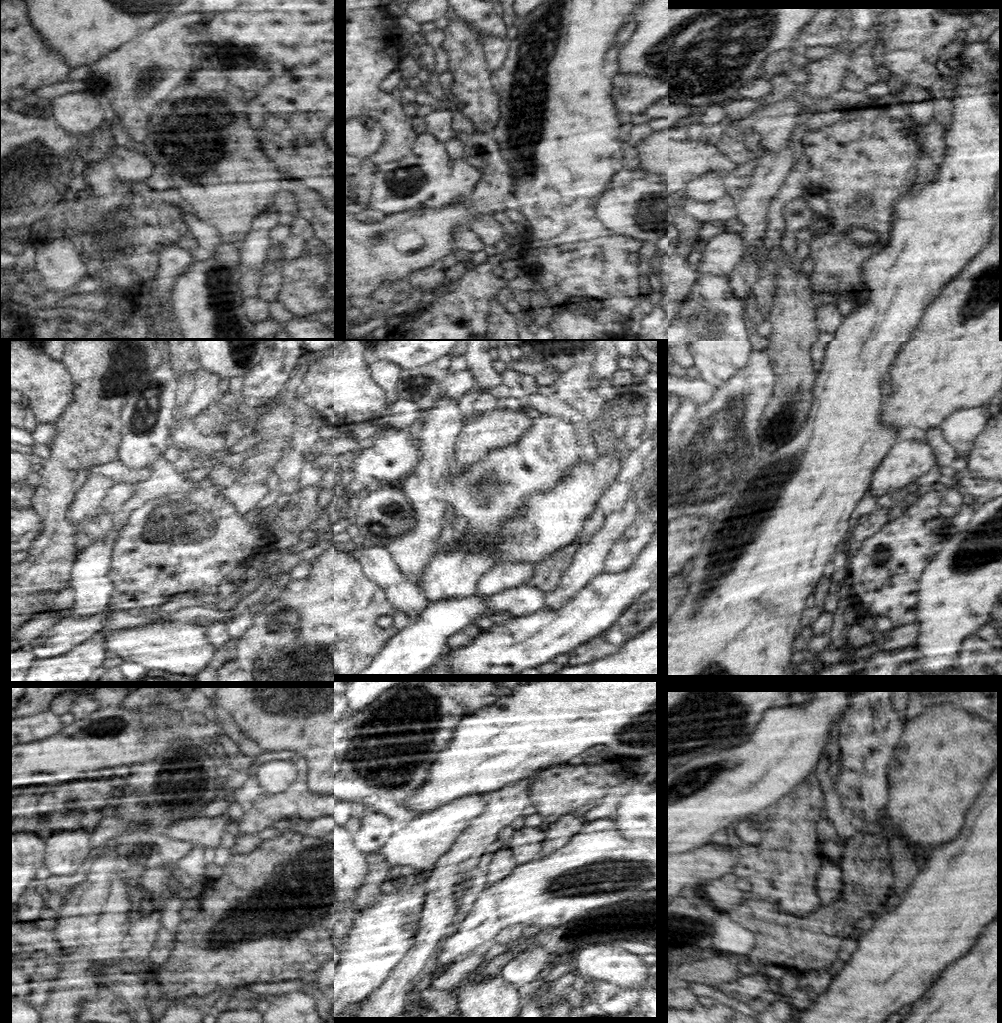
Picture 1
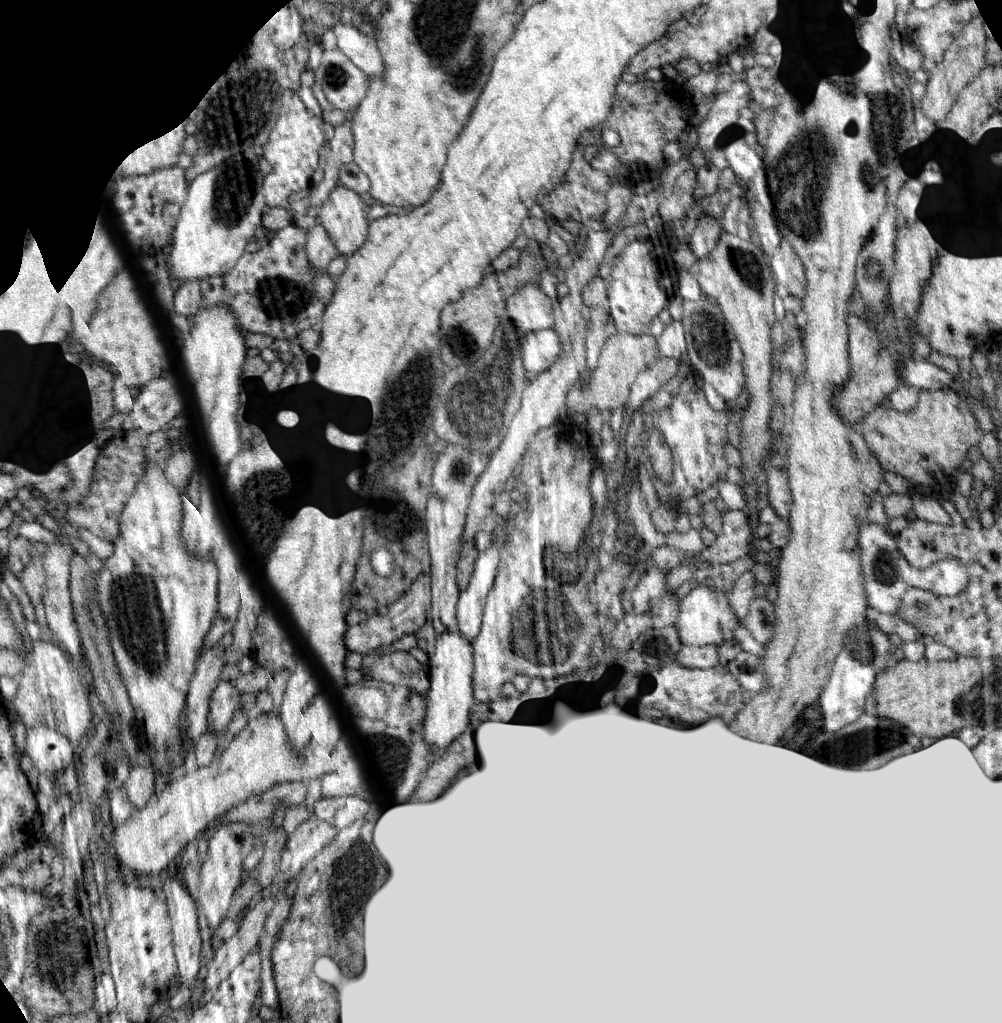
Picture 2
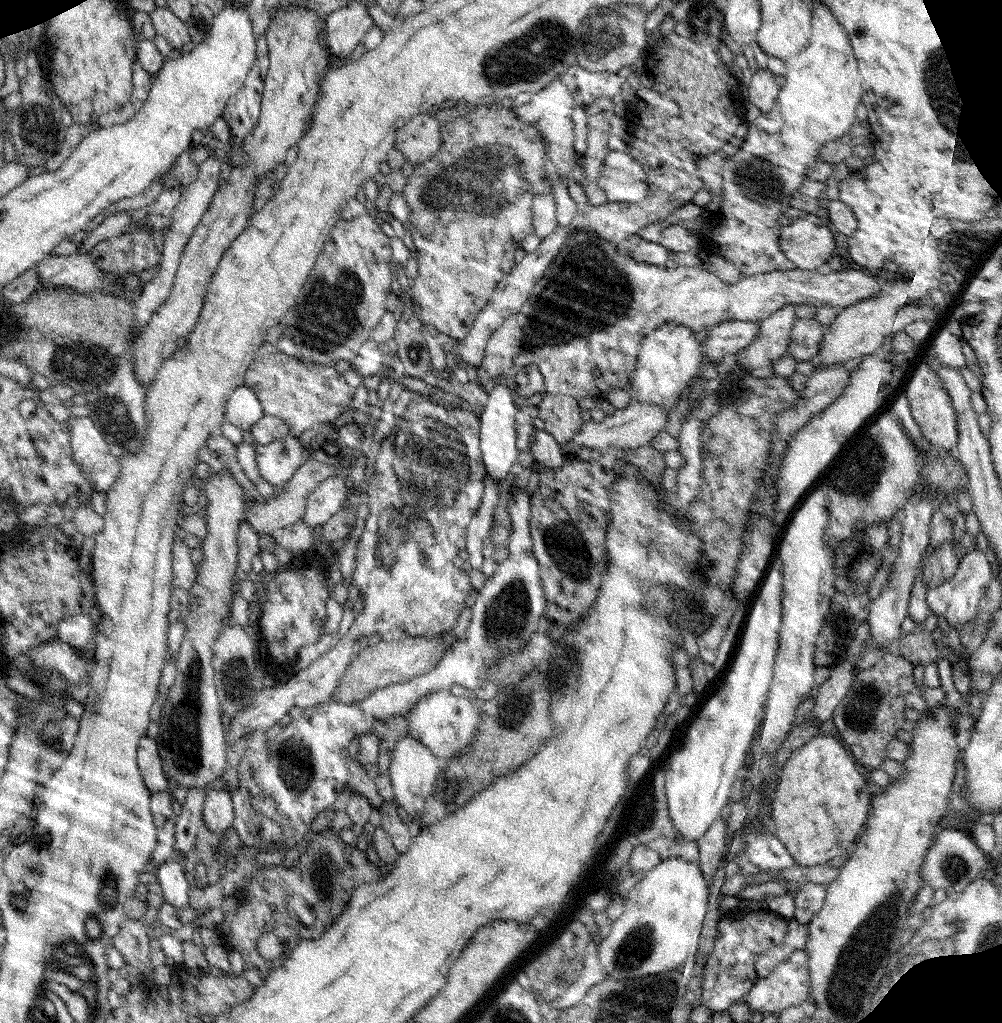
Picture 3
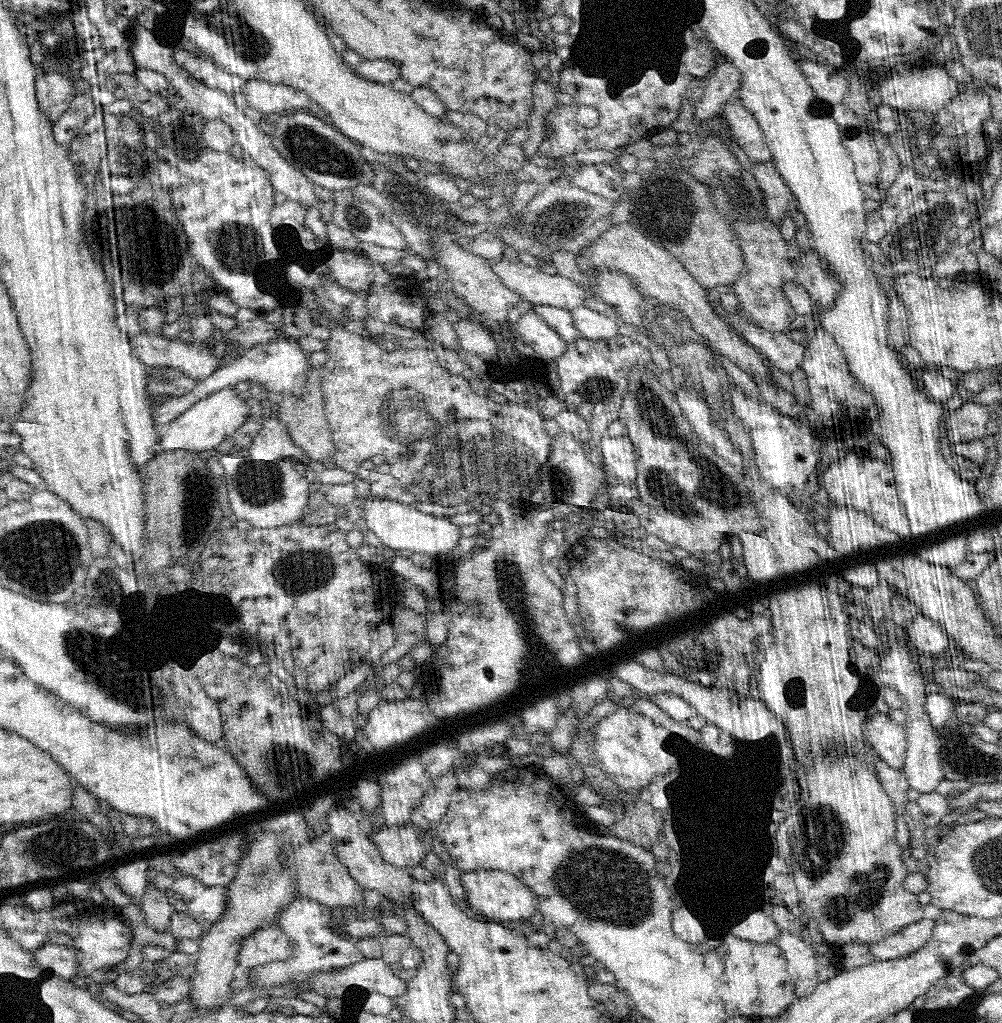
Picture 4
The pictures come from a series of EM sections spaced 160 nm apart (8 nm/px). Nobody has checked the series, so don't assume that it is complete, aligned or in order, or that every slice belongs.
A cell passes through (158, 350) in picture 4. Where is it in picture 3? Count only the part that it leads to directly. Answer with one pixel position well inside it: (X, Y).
(413, 770)

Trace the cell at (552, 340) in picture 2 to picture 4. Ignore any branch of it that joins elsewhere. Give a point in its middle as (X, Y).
(209, 422)

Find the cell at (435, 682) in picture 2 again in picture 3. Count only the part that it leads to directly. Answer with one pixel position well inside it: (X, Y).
(497, 432)

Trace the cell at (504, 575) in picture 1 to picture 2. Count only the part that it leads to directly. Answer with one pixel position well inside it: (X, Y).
(470, 602)

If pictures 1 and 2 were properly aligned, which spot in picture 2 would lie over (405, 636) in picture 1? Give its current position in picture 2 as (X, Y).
(447, 747)

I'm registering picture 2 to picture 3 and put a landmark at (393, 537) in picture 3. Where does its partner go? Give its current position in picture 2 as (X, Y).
(580, 541)

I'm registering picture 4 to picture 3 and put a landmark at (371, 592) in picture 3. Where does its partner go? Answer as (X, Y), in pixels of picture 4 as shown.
(381, 367)

